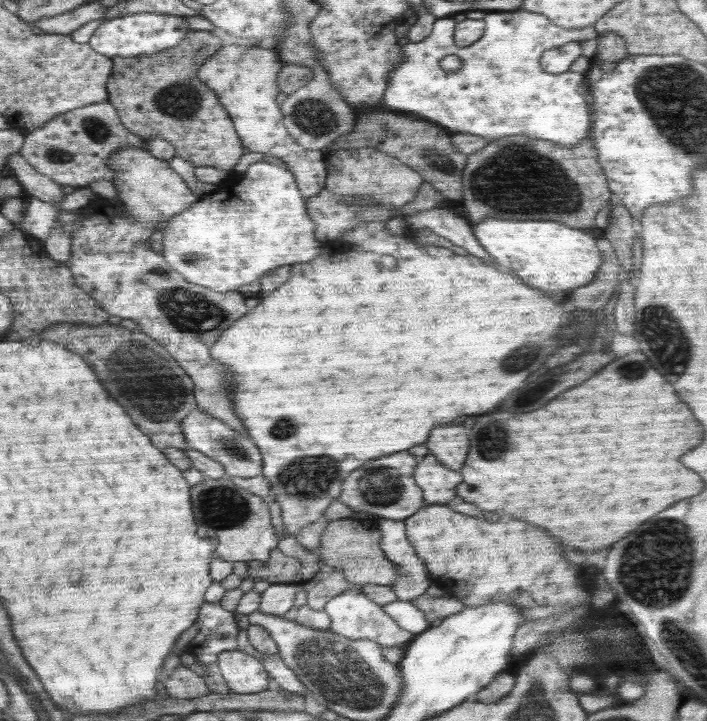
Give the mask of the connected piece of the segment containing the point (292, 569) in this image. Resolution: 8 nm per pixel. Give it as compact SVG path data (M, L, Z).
M274 548L268 561L249 561L250 580L266 580L267 583L292 583L300 585L301 563L293 557L284 556L281 550Z

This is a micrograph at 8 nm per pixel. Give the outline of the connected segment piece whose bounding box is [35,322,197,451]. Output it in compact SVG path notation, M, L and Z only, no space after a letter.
M66 322L52 324L35 338L58 342L66 346L68 350L74 350L80 356L84 356L84 360L88 360L90 364L94 364L96 376L108 380L108 382L102 382L108 388L108 394L120 402L120 406L132 416L132 420L140 428L150 428L140 432L150 436L156 448L161 451L166 447L185 449L186 439L184 439L180 422L183 422L184 418L197 408L193 396L194 385L186 371L180 368L172 355L166 352L156 339L143 333L140 328L126 330L121 325L108 322L96 327L86 326L86 324L66 324Z

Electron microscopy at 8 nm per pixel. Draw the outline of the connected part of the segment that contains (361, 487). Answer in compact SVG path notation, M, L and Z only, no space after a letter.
M396 452L384 456L384 460L368 460L360 468L356 468L356 472L346 476L338 500L353 511L364 511L370 516L392 520L407 519L426 505L423 492L414 478L414 469L418 463L419 459L409 452Z

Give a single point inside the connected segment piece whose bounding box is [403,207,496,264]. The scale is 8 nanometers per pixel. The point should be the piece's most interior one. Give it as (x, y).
(445, 222)

